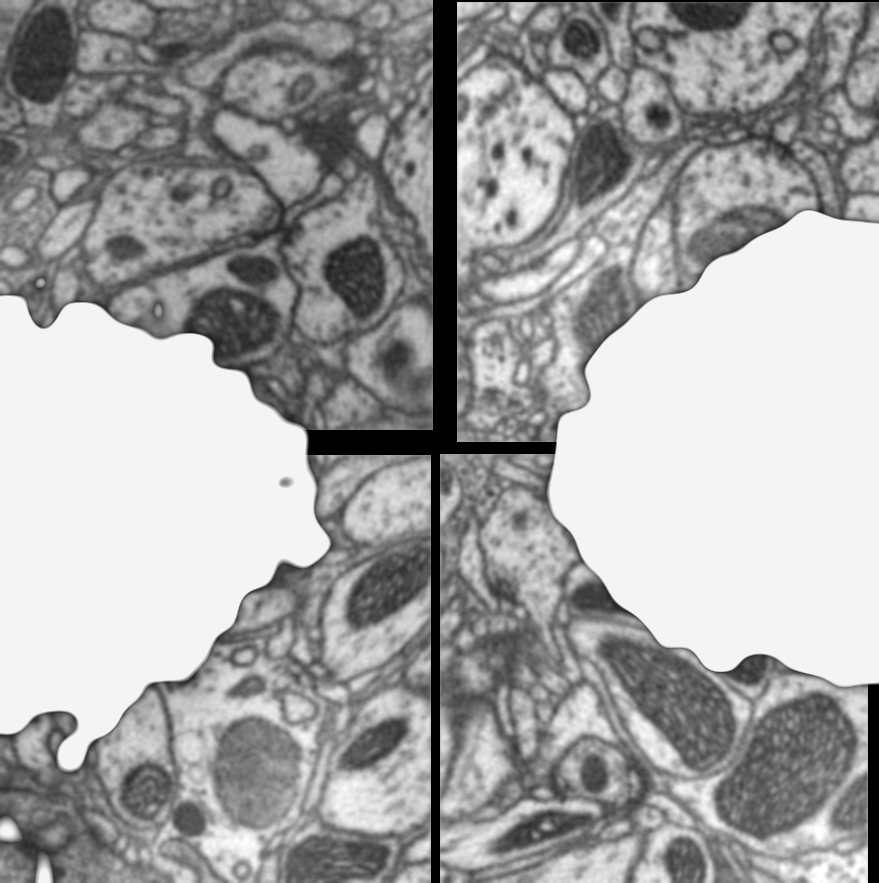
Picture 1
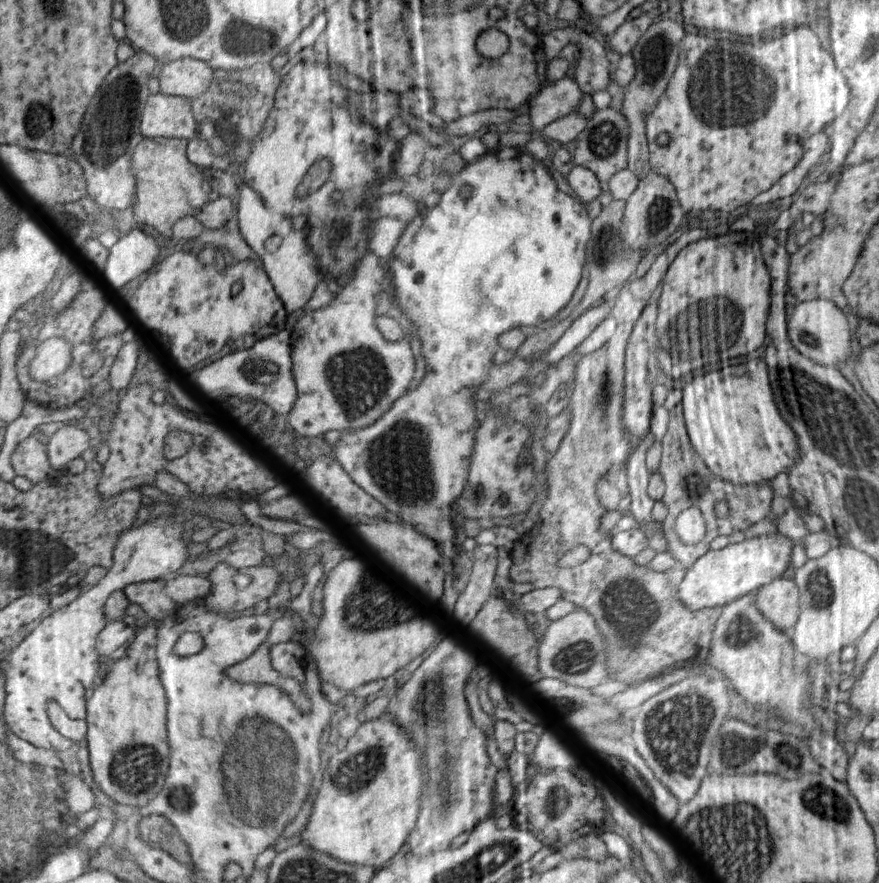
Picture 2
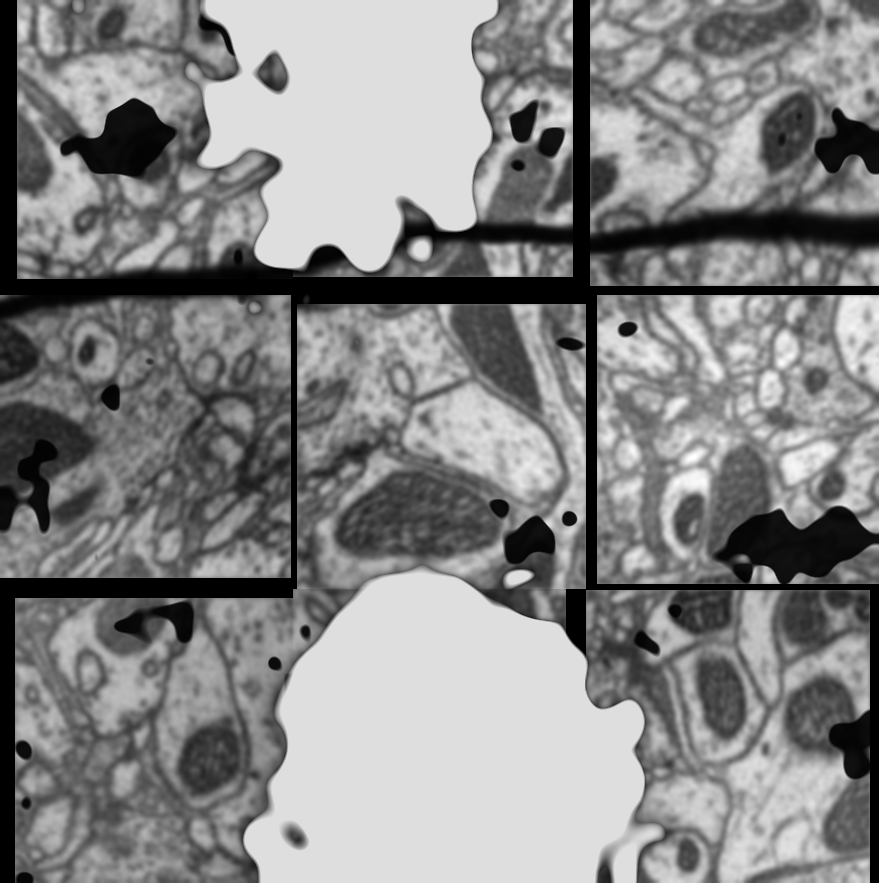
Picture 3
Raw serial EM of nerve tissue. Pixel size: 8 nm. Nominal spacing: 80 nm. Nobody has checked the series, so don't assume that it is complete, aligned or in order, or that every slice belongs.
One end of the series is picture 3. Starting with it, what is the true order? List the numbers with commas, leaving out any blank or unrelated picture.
3, 2, 1

